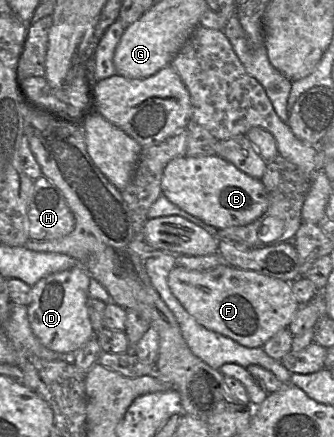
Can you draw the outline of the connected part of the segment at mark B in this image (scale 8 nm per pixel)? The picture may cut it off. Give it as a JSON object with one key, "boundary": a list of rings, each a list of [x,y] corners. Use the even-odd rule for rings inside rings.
{"boundary":[[[218,155],[182,156],[164,169],[162,194],[174,205],[216,229],[245,226],[259,218],[268,206],[261,180],[252,178]]]}

